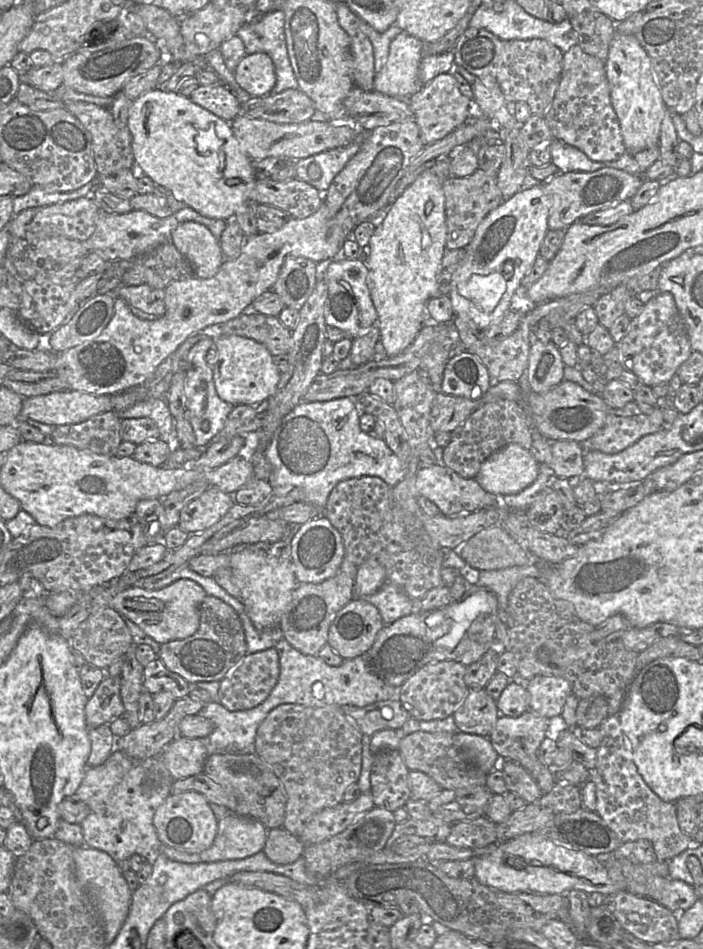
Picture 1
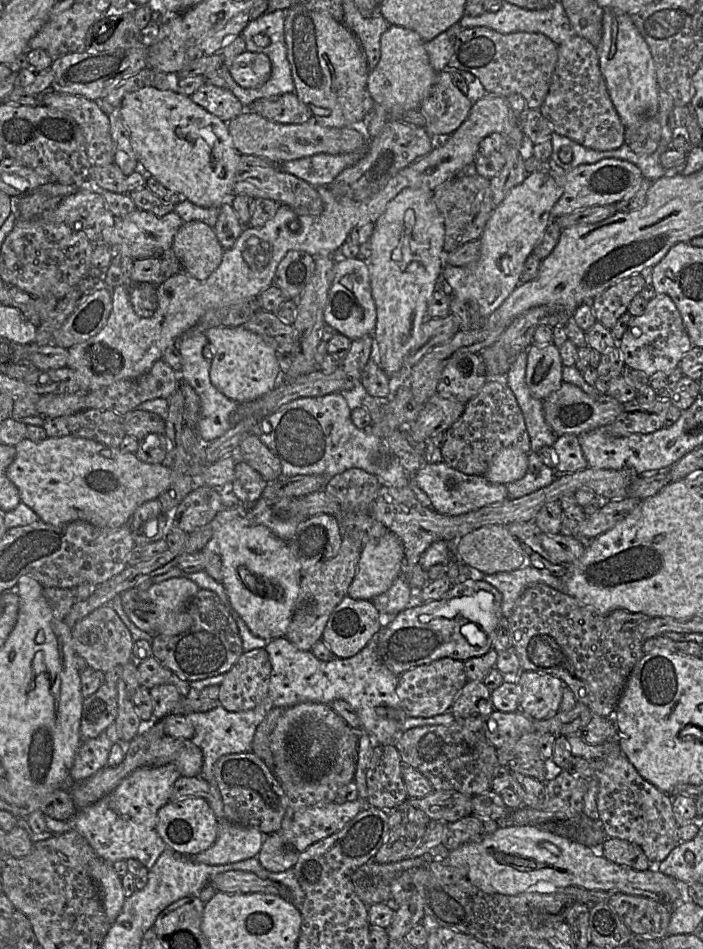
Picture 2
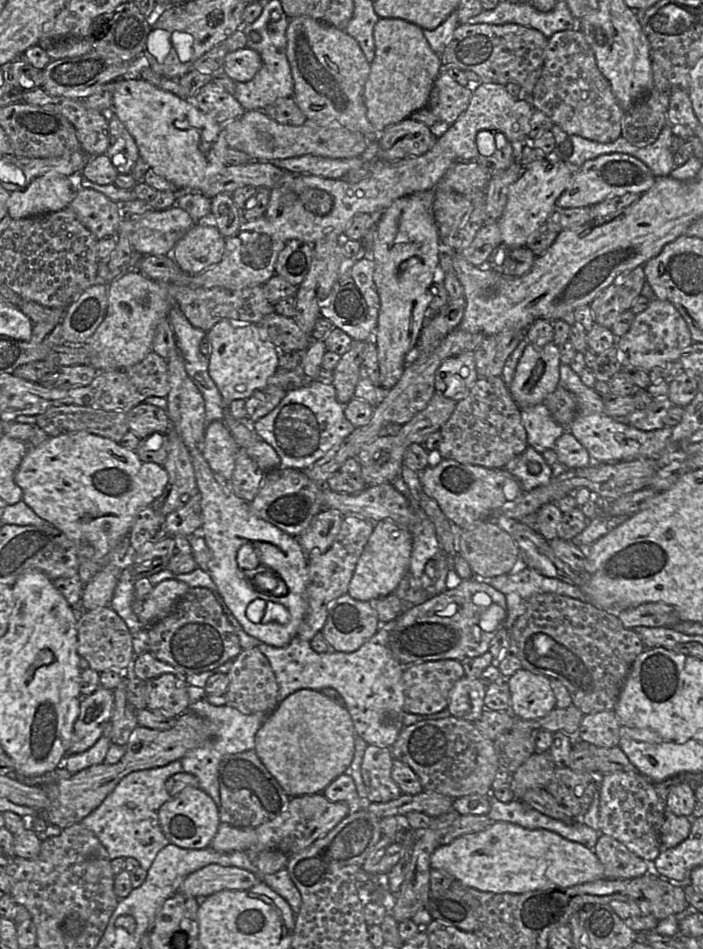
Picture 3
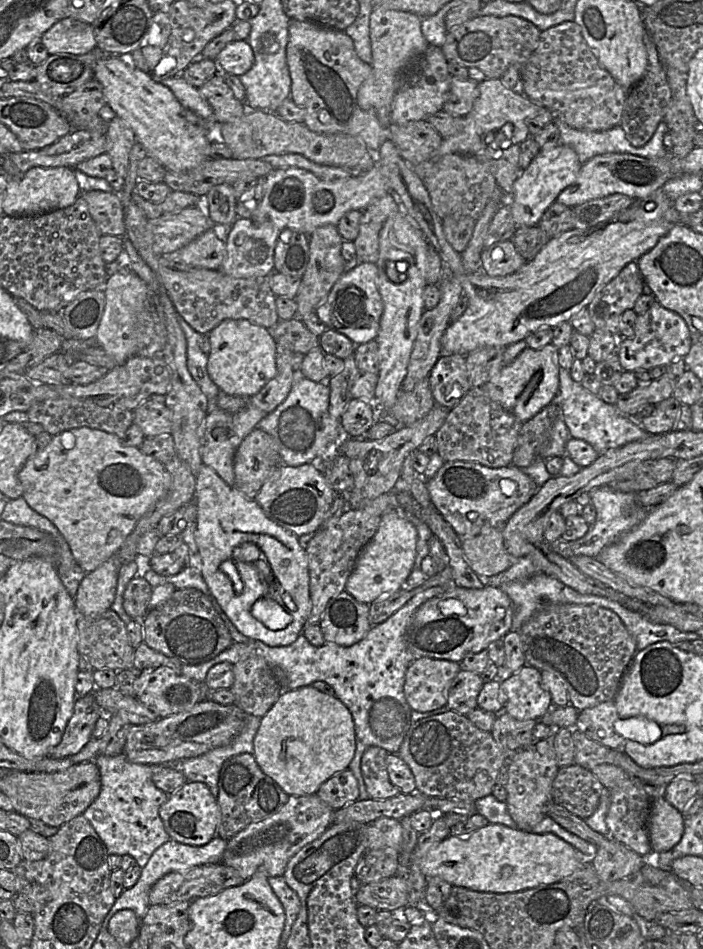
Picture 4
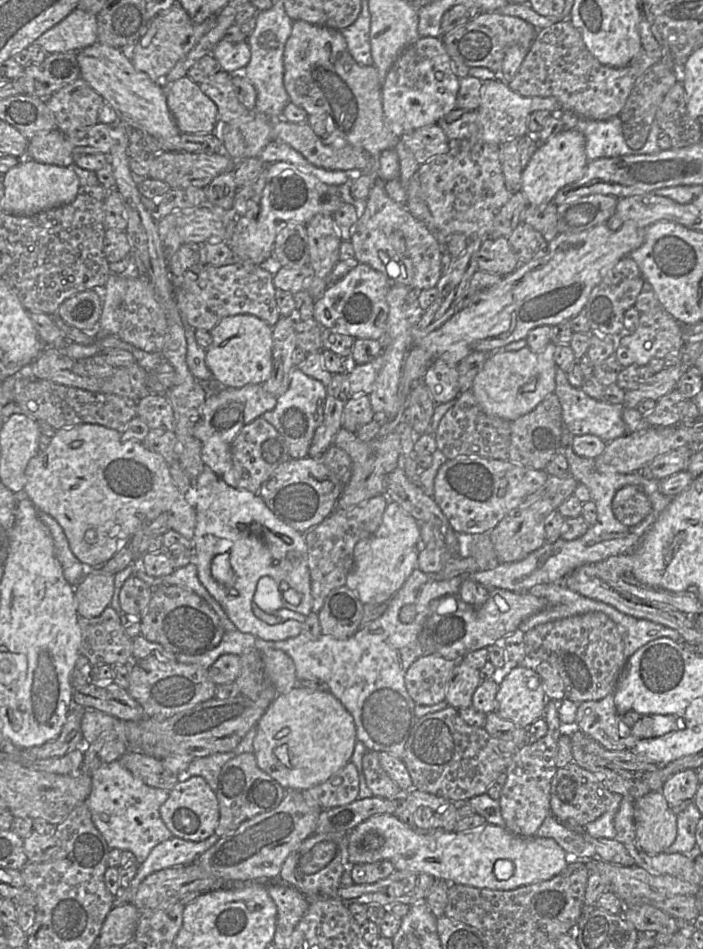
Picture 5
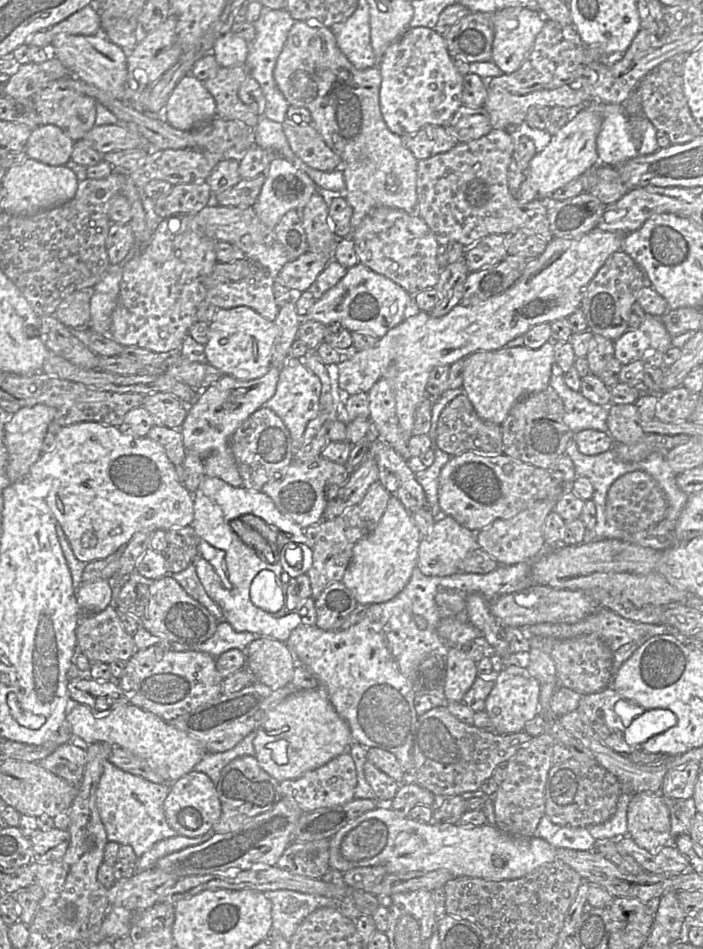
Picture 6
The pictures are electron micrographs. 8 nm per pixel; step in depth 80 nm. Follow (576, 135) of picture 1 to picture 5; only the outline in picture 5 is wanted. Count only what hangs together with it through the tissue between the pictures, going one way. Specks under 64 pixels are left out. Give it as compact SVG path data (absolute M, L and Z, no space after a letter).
M567 19L538 30L508 87L524 97L553 97L564 111L603 121L620 115L636 80L654 64L656 60L643 49L624 67L601 64L586 47L580 31Z

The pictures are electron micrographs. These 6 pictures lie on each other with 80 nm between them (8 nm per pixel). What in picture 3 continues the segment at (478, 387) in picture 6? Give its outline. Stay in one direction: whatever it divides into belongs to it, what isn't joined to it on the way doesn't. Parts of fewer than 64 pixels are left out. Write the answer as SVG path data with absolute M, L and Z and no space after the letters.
M553 342L541 348L528 343L519 359L513 380L508 385L508 389L517 405L522 408L544 403L547 396L559 386L560 365L559 347Z

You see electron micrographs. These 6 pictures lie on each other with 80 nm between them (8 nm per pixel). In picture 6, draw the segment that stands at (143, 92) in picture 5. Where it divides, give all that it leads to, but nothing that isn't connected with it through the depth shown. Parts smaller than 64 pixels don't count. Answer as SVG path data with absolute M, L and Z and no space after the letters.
M102 31L92 36L59 33L49 46L49 51L51 56L63 63L71 75L125 102L127 55L119 46L108 40Z

